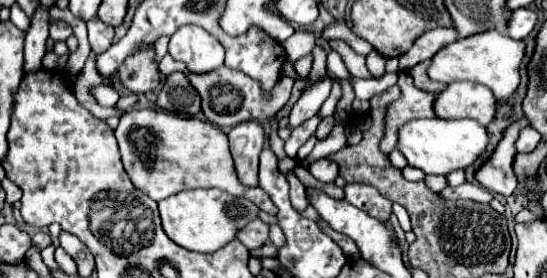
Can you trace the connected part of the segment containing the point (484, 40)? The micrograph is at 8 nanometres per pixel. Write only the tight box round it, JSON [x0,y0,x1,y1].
[429,30,525,100]

